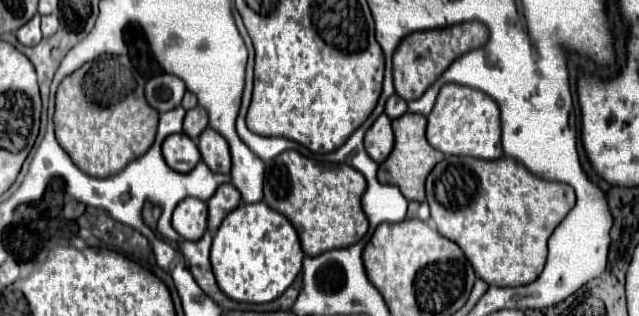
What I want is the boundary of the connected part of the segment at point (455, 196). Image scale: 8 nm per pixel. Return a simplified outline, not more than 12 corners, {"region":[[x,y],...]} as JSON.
{"region":[[446,155],[426,179],[438,231],[480,279],[542,273],[570,185],[512,157]]}

